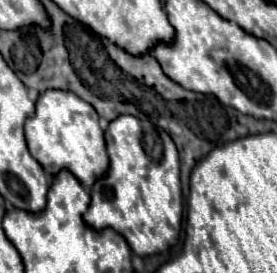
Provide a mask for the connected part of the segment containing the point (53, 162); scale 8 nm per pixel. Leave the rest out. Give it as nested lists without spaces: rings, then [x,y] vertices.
[[[47,90],[39,94],[35,116],[27,118],[25,122],[25,138],[31,156],[49,176],[57,176],[61,170],[69,170],[83,186],[93,186],[97,176],[105,176],[105,172],[109,172],[109,158],[103,130],[99,126],[99,116],[91,104],[73,92]]]

